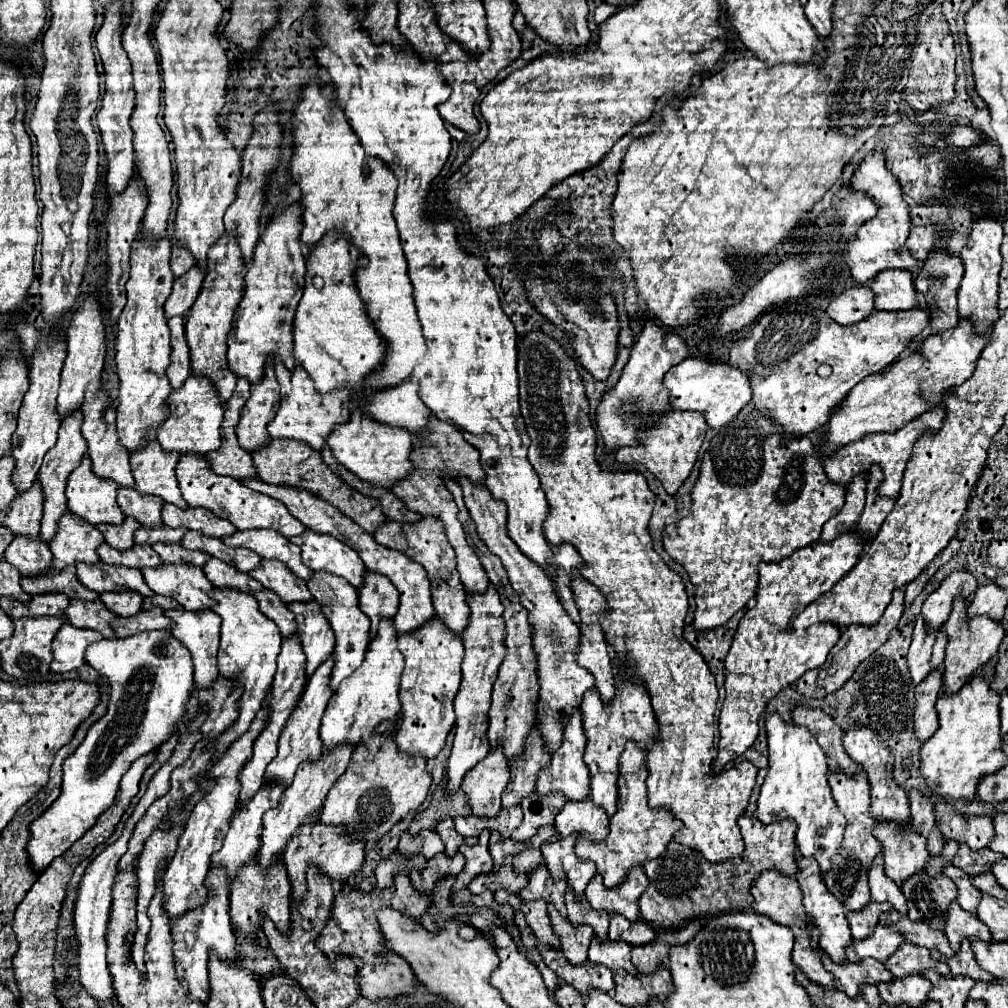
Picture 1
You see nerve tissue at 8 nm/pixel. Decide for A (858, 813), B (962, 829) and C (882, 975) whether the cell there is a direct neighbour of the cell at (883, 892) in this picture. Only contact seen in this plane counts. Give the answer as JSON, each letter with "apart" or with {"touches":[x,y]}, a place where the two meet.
{"A":{"touches":[867,876]},"B":"apart","C":"apart"}

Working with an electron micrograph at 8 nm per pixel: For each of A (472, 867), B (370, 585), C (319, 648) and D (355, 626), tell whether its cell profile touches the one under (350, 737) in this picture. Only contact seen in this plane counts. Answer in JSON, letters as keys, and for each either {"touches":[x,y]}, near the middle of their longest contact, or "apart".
{"A":"apart","B":{"touches":[379,624]},"C":"apart","D":{"touches":[355,668]}}

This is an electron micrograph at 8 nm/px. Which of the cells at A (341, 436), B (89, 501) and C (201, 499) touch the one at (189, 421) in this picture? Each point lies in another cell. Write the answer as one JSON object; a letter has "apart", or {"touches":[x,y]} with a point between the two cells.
{"A":"apart","B":"apart","C":{"touches":[194,454]}}

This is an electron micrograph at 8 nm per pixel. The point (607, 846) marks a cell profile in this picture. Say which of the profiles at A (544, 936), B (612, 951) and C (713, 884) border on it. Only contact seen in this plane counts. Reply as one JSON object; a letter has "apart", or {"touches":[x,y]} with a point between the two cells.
{"A":"apart","B":"apart","C":{"touches":[660,855]}}

